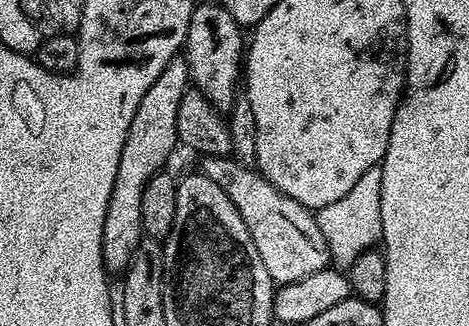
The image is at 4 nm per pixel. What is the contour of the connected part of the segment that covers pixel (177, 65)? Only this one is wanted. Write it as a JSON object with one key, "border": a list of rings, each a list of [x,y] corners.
{"border":[[[175,57],[164,69],[164,73],[160,73],[160,77],[152,81],[152,89],[144,93],[144,101],[140,101],[140,109],[136,109],[136,117],[132,117],[132,125],[120,153],[120,165],[116,169],[116,181],[112,185],[112,197],[108,201],[104,217],[102,262],[106,264],[107,272],[125,272],[136,253],[138,242],[144,238],[140,221],[140,201],[144,197],[144,185],[148,185],[151,177],[165,168],[162,166],[169,161],[174,147],[179,146],[176,109],[180,109],[180,99],[190,86],[189,65],[185,58]]]}

